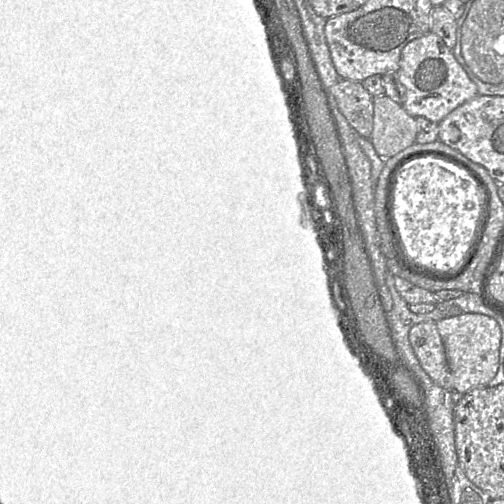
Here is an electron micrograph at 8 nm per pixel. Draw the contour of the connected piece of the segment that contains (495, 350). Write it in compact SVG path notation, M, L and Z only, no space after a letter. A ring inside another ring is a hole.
M464 313L436 322L447 362L453 376L453 391L463 395L488 386L499 367L501 328L493 318L479 313Z

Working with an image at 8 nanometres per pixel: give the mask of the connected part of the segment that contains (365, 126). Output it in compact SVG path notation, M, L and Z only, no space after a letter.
M340 79L328 90L341 114L354 130L364 138L370 138L373 130L374 97L362 82Z

